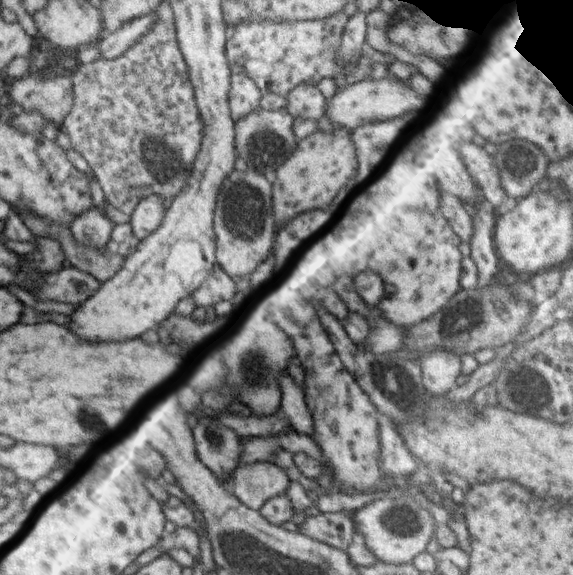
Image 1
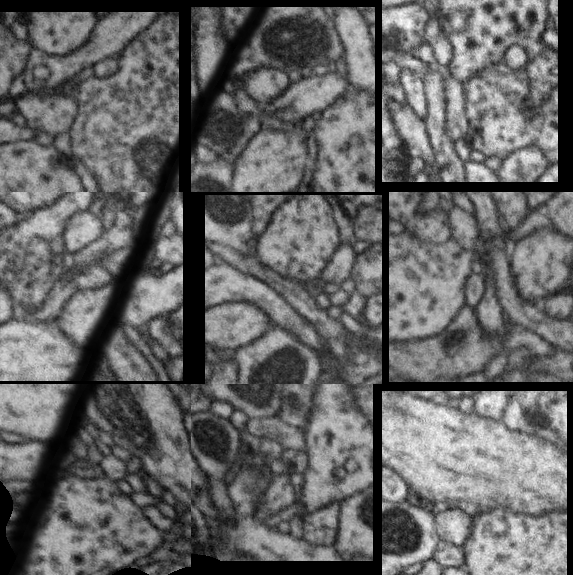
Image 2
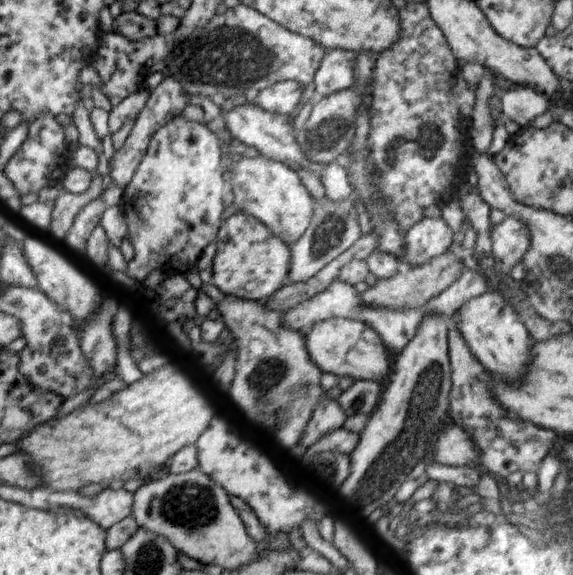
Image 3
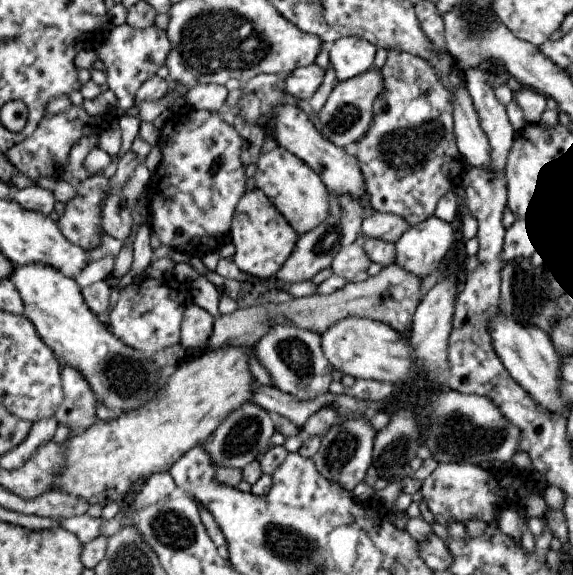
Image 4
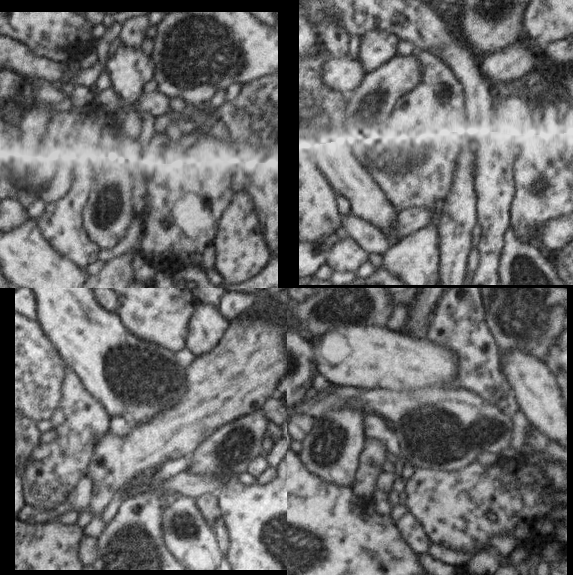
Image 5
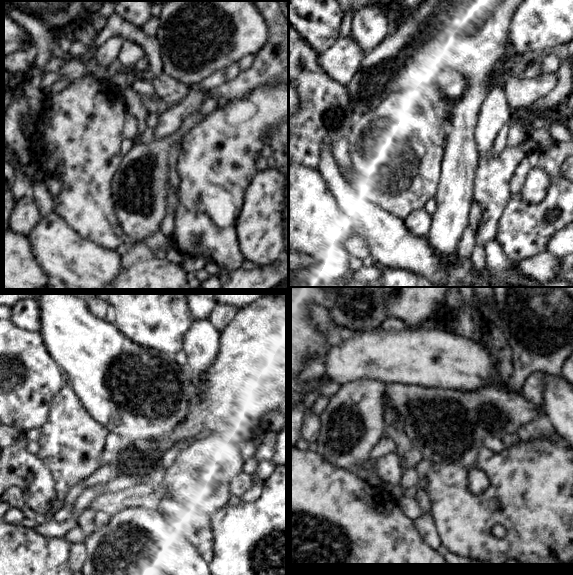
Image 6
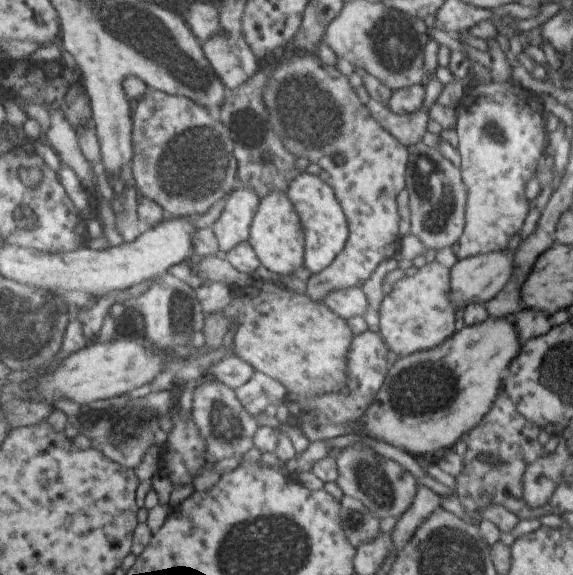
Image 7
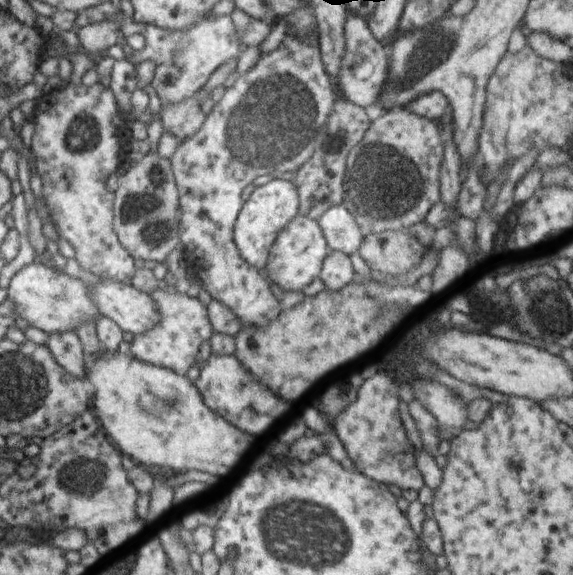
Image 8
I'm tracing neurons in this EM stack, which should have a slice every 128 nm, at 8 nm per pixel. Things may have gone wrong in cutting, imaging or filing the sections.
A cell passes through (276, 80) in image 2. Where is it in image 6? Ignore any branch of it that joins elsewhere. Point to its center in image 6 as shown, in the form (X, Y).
(339, 63)

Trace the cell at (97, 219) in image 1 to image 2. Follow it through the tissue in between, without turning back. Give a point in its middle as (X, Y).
(84, 226)

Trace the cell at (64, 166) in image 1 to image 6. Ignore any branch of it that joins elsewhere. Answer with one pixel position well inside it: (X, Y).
(523, 231)

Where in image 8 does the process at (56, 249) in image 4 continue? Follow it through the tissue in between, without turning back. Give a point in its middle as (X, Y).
(134, 312)

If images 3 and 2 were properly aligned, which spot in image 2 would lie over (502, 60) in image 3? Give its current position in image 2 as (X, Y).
(68, 74)

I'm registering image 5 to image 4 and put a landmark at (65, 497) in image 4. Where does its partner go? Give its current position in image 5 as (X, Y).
(73, 491)

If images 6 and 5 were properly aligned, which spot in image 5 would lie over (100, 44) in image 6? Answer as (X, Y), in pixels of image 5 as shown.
(89, 62)

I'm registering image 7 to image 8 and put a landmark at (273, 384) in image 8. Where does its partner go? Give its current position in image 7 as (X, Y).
(311, 366)

